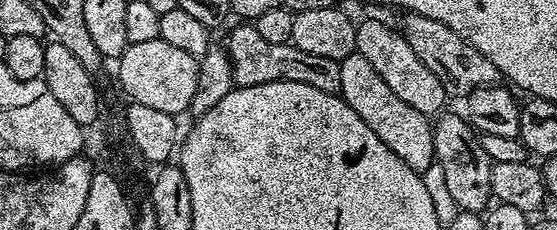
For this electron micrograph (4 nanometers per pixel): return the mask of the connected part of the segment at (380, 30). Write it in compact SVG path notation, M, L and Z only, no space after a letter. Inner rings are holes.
M381 19L360 20L357 23L355 45L356 54L367 57L375 73L379 73L385 84L403 101L407 101L411 109L419 109L419 113L433 117L446 106L444 103L447 102L447 96L443 85L439 85L439 77L435 77L435 73L431 73L431 69L427 69L419 57L415 57L411 45L407 45L396 26L388 27Z

